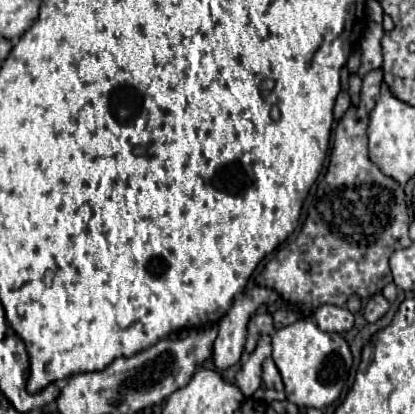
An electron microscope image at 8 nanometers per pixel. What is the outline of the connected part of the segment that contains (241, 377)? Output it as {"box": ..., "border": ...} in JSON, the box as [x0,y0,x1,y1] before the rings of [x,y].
{"box":[235,336,272,396],"border":[[[261,336],[257,350],[241,366],[241,370],[237,372],[237,378],[235,378],[235,384],[241,388],[241,392],[245,396],[251,396],[261,386],[261,366],[263,366],[263,360],[269,358],[269,354],[272,354],[271,336]]]}

